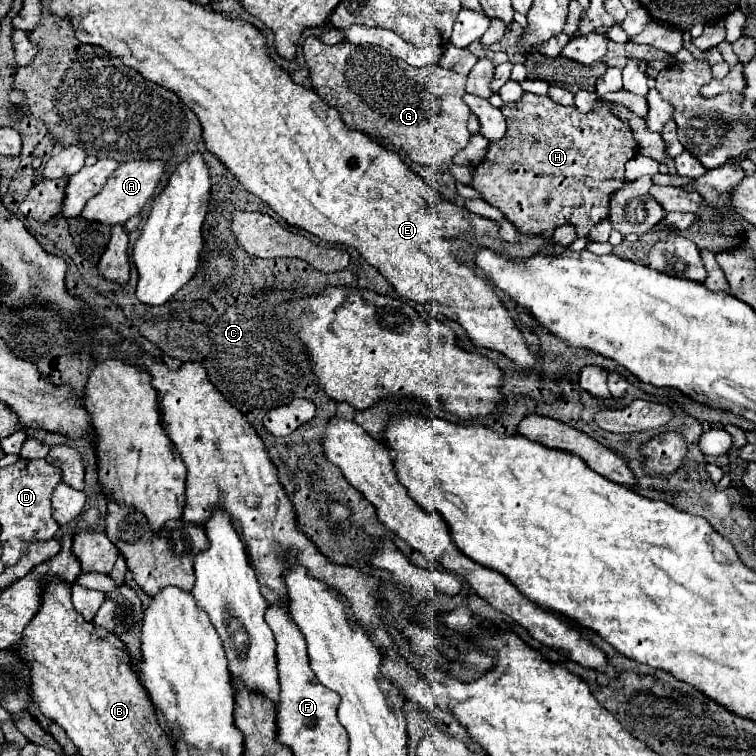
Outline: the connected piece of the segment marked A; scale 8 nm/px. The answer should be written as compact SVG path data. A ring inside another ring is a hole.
M132 160L132 162L120 164L118 170L110 176L106 186L102 188L102 192L88 200L88 204L82 210L82 216L86 220L98 220L110 226L124 224L128 218L140 214L146 202L154 196L154 190L164 174L164 168L166 164L162 164L160 160Z

